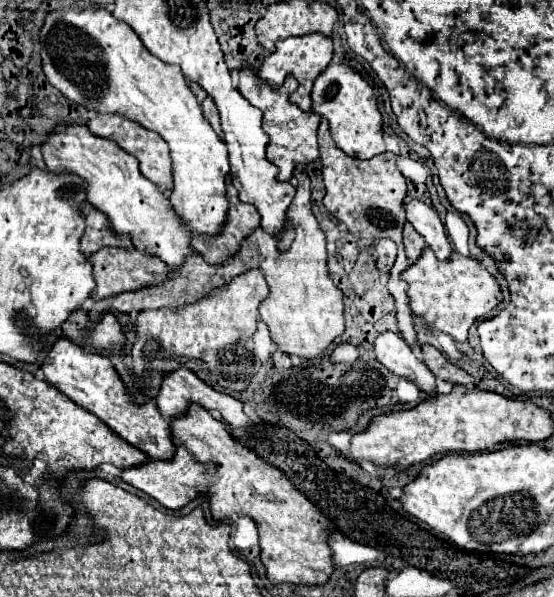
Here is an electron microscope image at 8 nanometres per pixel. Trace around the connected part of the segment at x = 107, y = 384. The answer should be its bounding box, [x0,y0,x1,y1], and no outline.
[41,339,175,461]

